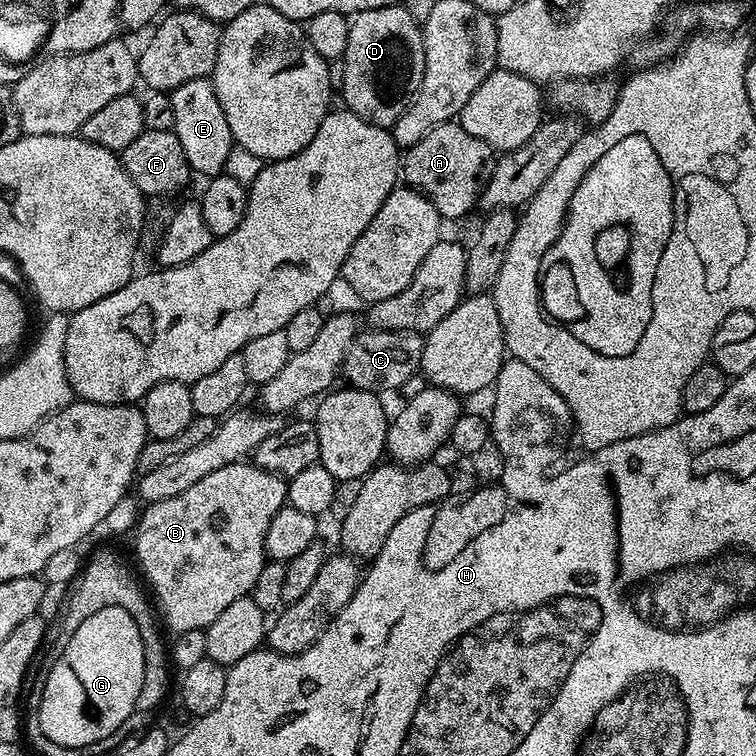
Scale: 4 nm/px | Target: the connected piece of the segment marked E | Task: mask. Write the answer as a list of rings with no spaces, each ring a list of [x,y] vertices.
[[[211,79],[182,82],[182,86],[175,88],[170,95],[174,106],[172,131],[176,133],[178,142],[182,142],[186,162],[192,167],[193,173],[203,178],[221,175],[234,141],[230,134],[230,122],[226,122],[226,114],[222,114],[222,102],[218,102]]]

